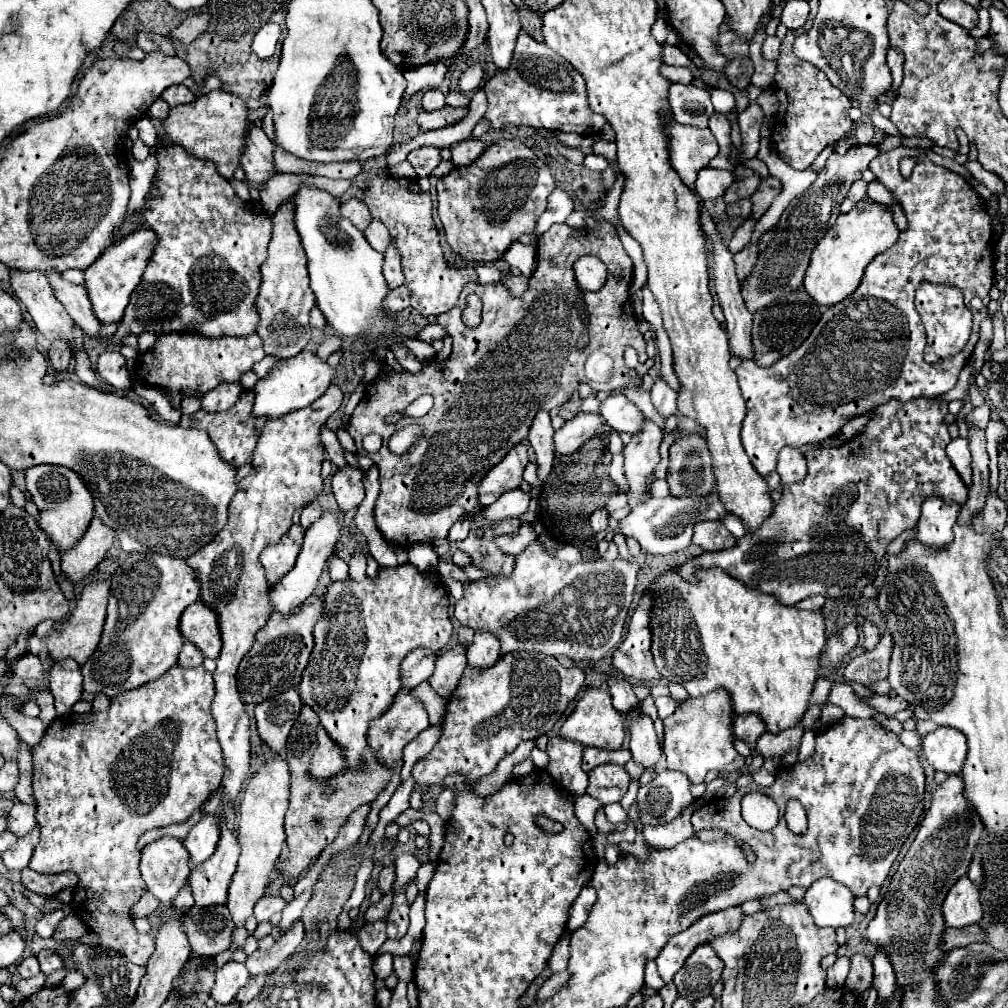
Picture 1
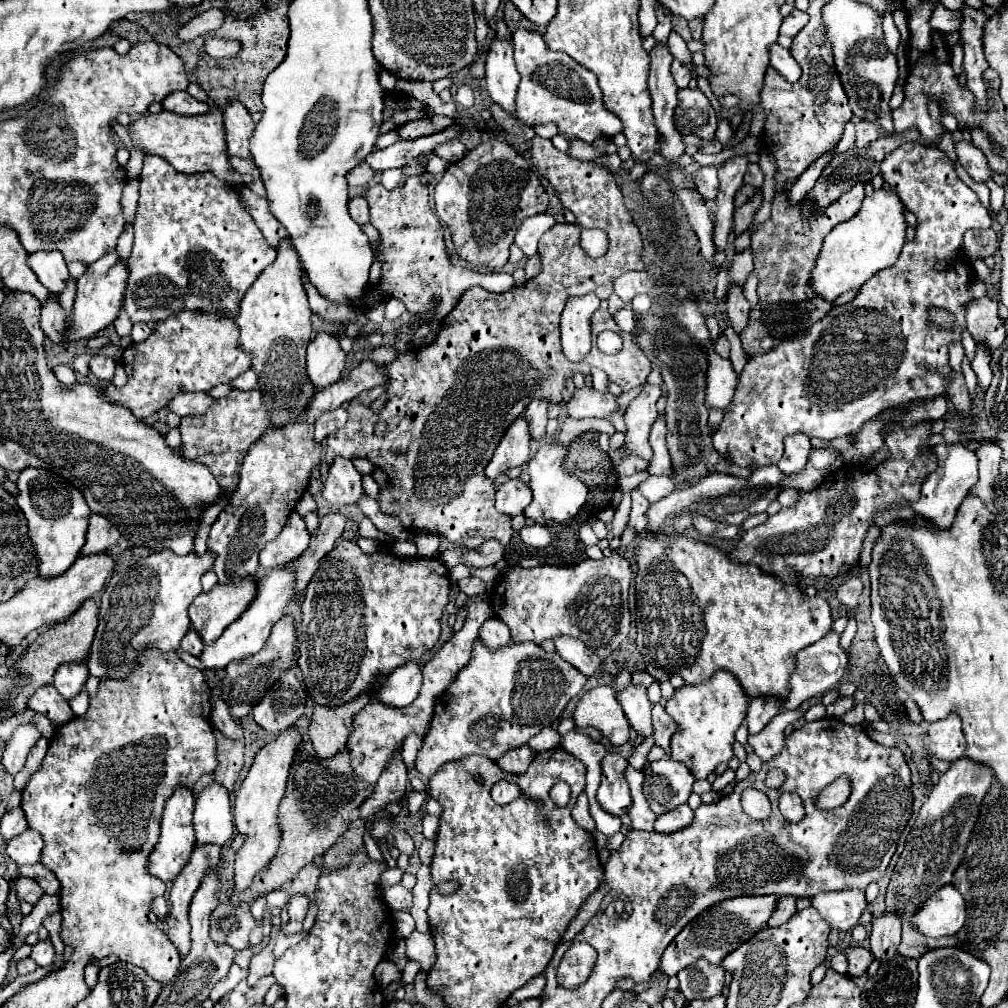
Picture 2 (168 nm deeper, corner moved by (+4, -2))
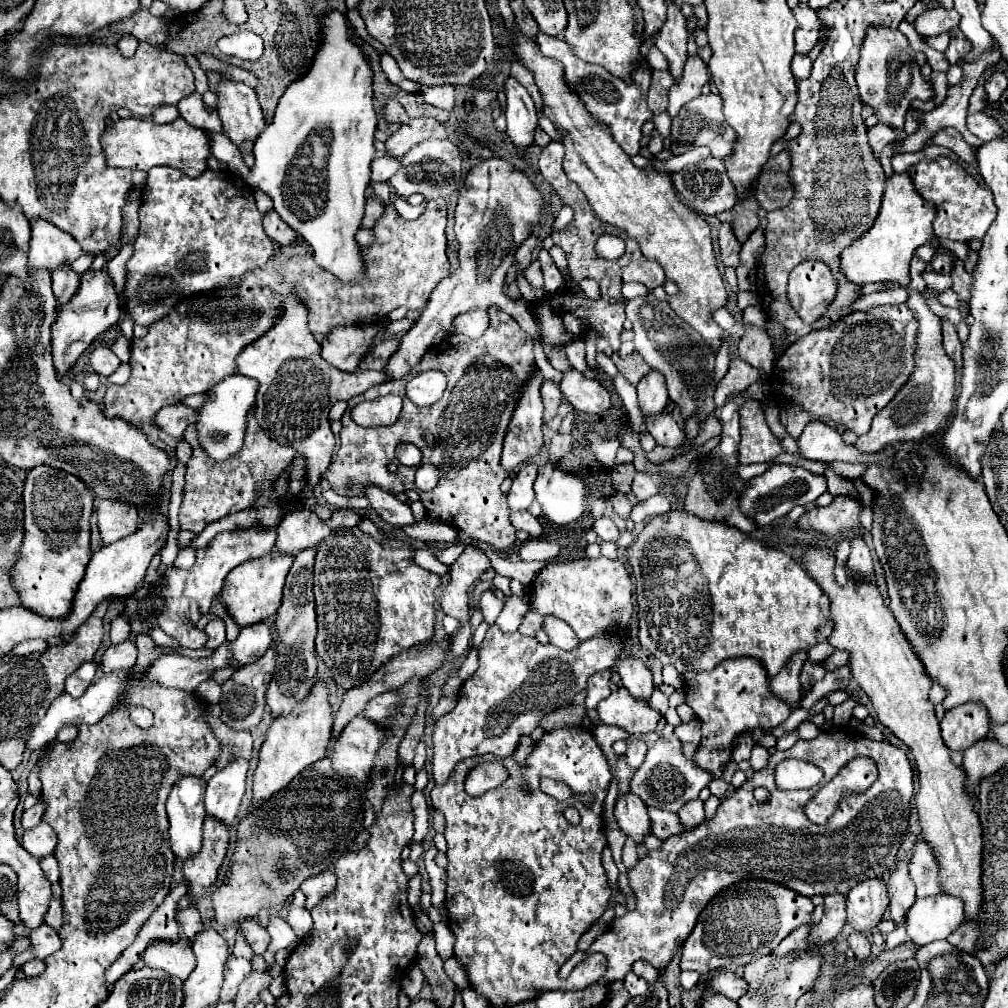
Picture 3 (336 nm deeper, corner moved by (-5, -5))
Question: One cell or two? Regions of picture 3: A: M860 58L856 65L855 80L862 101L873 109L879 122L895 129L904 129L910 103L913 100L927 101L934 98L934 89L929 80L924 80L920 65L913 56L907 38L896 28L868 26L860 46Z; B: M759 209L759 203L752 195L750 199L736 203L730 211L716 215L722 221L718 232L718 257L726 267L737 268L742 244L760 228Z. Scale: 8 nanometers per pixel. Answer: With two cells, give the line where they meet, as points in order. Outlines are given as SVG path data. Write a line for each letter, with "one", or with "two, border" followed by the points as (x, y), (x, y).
A: one
B: two, border (722, 222), (727, 221), (731, 225), (734, 236), (742, 243)

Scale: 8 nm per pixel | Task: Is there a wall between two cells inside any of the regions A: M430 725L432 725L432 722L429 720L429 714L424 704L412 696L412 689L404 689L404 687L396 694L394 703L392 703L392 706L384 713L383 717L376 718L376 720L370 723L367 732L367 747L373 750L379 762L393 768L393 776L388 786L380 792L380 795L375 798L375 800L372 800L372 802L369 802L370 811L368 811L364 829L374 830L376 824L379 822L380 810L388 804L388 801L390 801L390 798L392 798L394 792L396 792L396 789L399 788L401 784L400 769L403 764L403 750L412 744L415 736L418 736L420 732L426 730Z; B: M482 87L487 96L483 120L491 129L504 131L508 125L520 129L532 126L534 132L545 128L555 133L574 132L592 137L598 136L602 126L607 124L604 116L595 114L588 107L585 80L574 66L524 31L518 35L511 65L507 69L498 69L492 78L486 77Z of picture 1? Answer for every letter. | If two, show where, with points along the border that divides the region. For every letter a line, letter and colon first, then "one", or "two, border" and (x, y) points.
A: one
B: one

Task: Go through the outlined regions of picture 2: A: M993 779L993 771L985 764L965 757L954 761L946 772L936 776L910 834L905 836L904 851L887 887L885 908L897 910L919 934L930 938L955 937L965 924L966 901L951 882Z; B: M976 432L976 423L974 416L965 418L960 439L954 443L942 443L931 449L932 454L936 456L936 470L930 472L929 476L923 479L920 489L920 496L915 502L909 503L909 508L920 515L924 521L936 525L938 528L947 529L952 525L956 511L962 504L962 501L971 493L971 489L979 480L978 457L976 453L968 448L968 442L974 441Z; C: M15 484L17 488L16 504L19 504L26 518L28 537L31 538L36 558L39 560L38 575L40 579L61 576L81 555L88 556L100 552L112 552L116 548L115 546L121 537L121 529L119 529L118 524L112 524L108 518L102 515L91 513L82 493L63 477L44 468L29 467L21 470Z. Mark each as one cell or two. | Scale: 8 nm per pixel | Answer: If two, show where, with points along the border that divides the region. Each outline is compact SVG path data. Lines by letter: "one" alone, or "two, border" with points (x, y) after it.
A: two, border (950, 883), (942, 885), (930, 895), (913, 912), (911, 920)
B: one
C: two, border (90, 512), (84, 542), (80, 550), (81, 554)

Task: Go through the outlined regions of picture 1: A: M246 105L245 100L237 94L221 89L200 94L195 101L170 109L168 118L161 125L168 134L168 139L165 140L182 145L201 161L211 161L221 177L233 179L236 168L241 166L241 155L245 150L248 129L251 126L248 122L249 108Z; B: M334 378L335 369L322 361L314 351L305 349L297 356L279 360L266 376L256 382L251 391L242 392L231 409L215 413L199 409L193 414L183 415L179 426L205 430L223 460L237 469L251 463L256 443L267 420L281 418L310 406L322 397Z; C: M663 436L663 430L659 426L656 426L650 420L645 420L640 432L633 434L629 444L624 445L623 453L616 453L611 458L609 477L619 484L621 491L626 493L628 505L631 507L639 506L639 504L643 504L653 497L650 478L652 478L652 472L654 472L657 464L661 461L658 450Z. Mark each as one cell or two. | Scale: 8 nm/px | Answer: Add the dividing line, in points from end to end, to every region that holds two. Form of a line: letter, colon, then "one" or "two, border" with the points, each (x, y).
A: one
B: two, border (251, 391), (253, 401), (250, 413), (255, 417), (265, 417), (267, 419)
C: two, border (623, 453), (622, 469), (626, 482), (624, 491)

